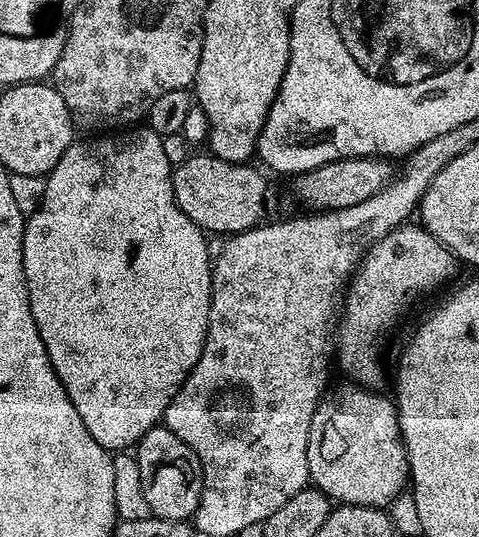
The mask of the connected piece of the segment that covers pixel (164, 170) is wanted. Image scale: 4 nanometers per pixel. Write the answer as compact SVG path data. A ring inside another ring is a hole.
M133 126L128 130L98 136L101 136L98 140L78 139L70 144L63 158L59 158L52 172L48 173L43 198L25 222L23 270L29 287L31 314L35 318L39 338L43 338L47 358L59 382L63 382L63 390L67 390L71 402L75 402L75 410L79 410L79 418L83 418L83 426L87 426L91 438L95 438L95 442L99 442L99 446L103 446L110 454L118 454L124 448L132 449L144 438L147 430L162 423L167 406L171 406L195 362L199 362L209 325L213 270L209 244L205 241L206 233L195 222L191 222L191 218L187 218L187 214L183 214L175 202L173 168L165 153L166 141L163 137L155 134L155 130L148 126Z

